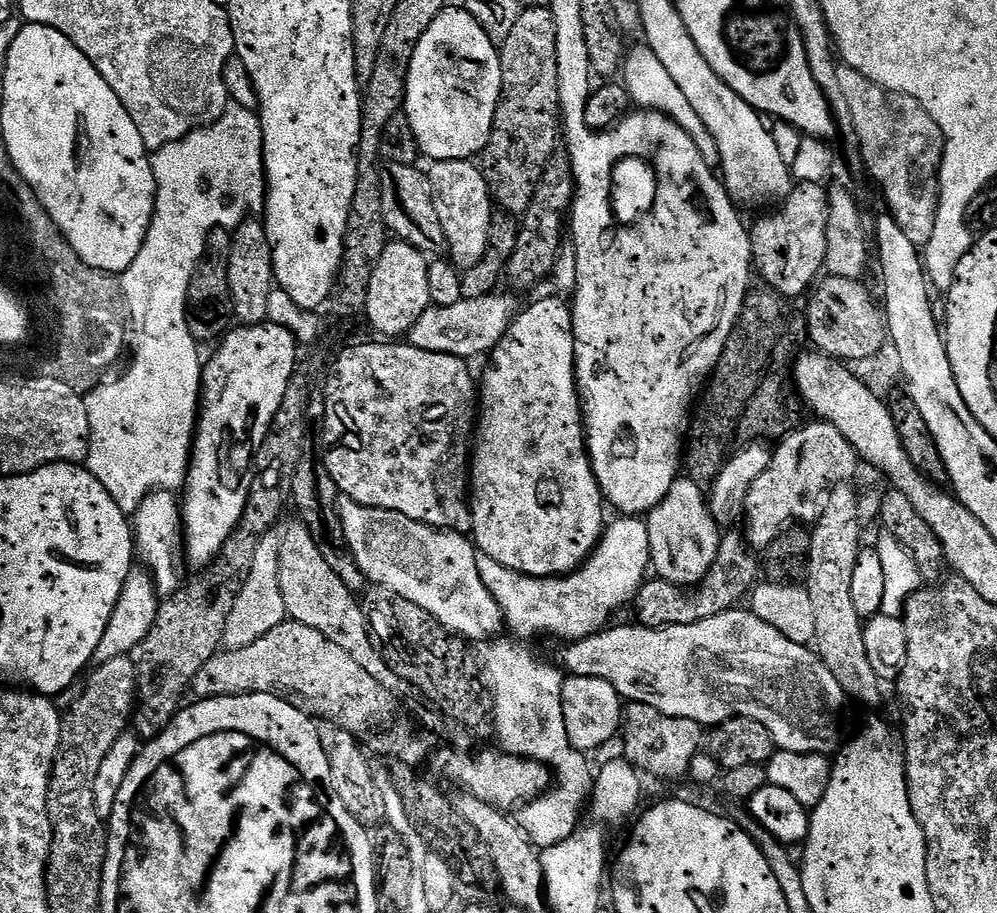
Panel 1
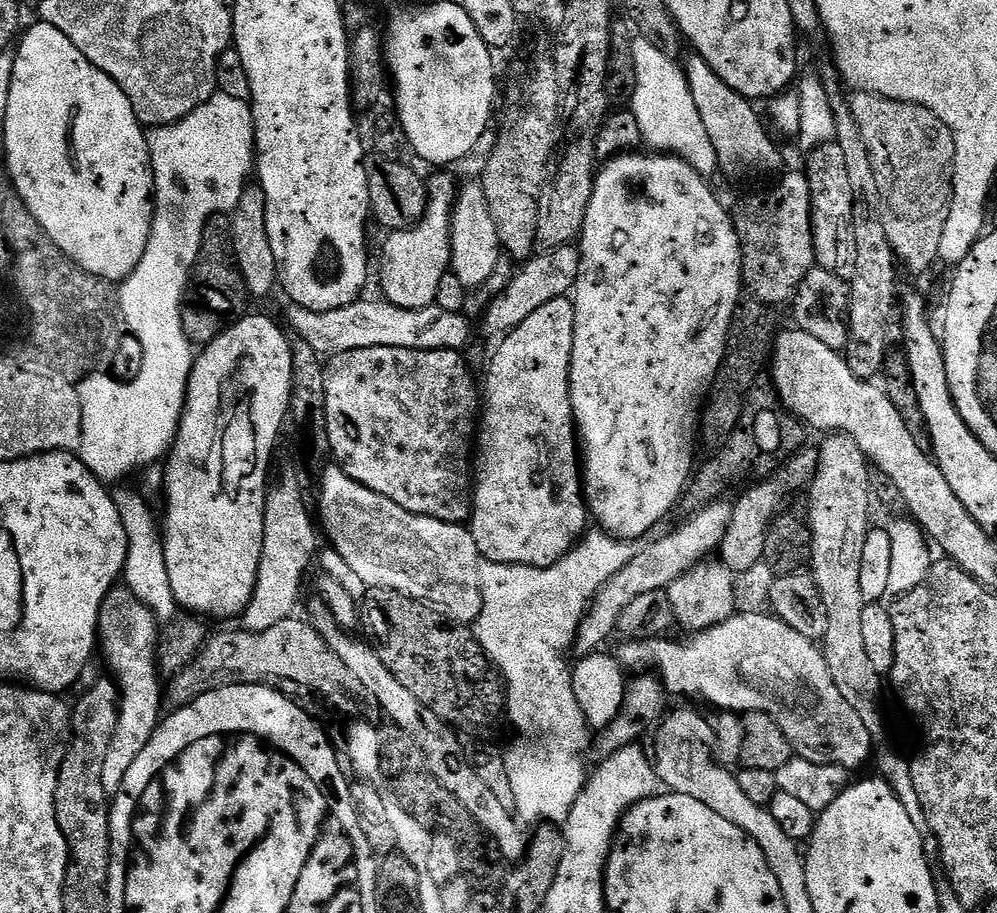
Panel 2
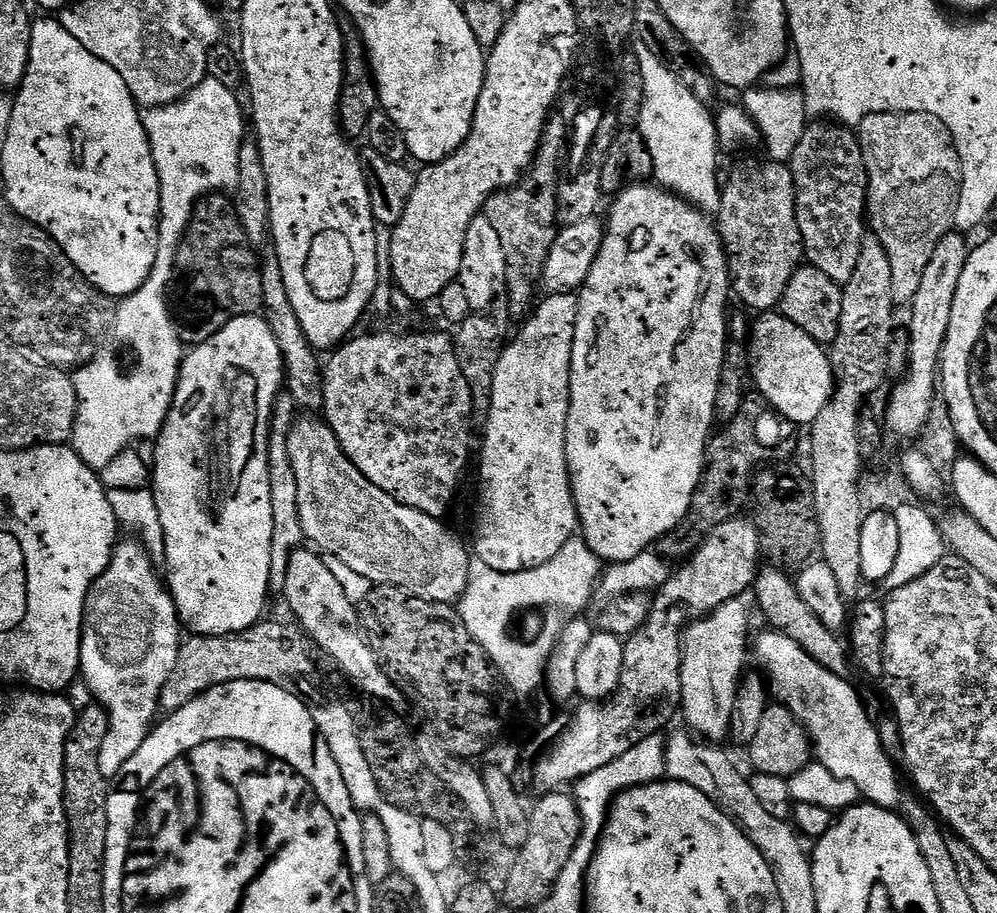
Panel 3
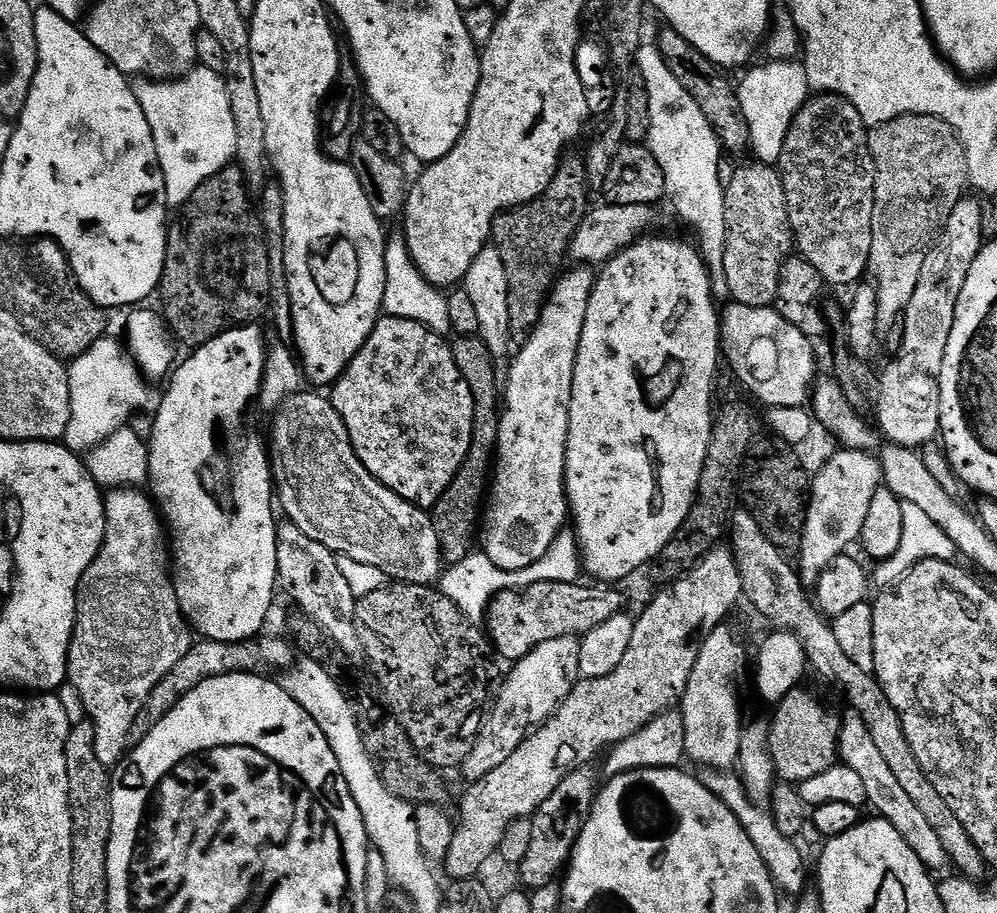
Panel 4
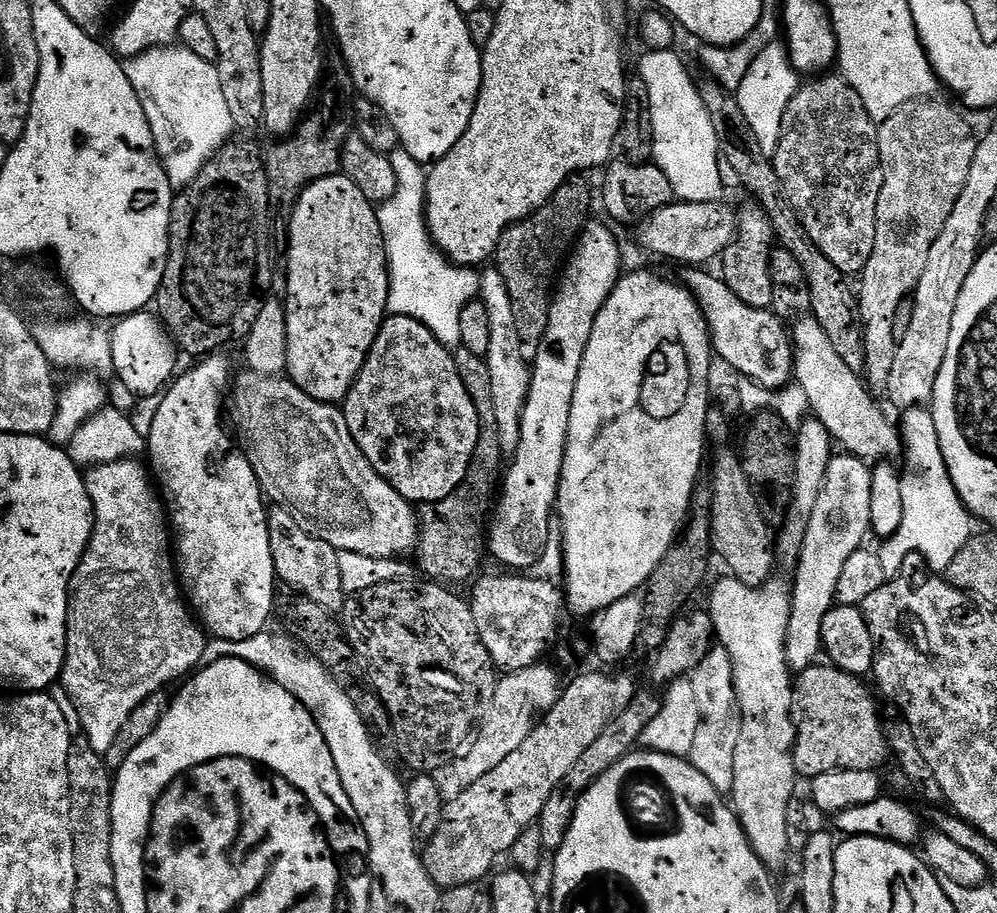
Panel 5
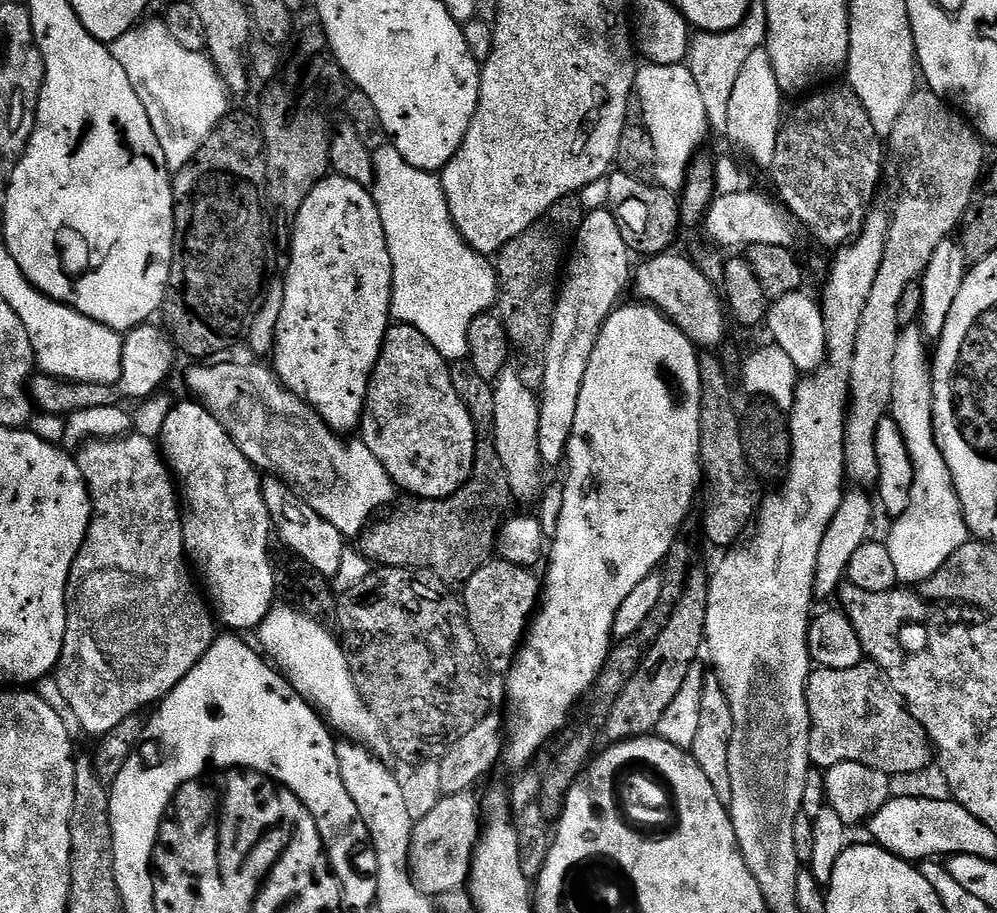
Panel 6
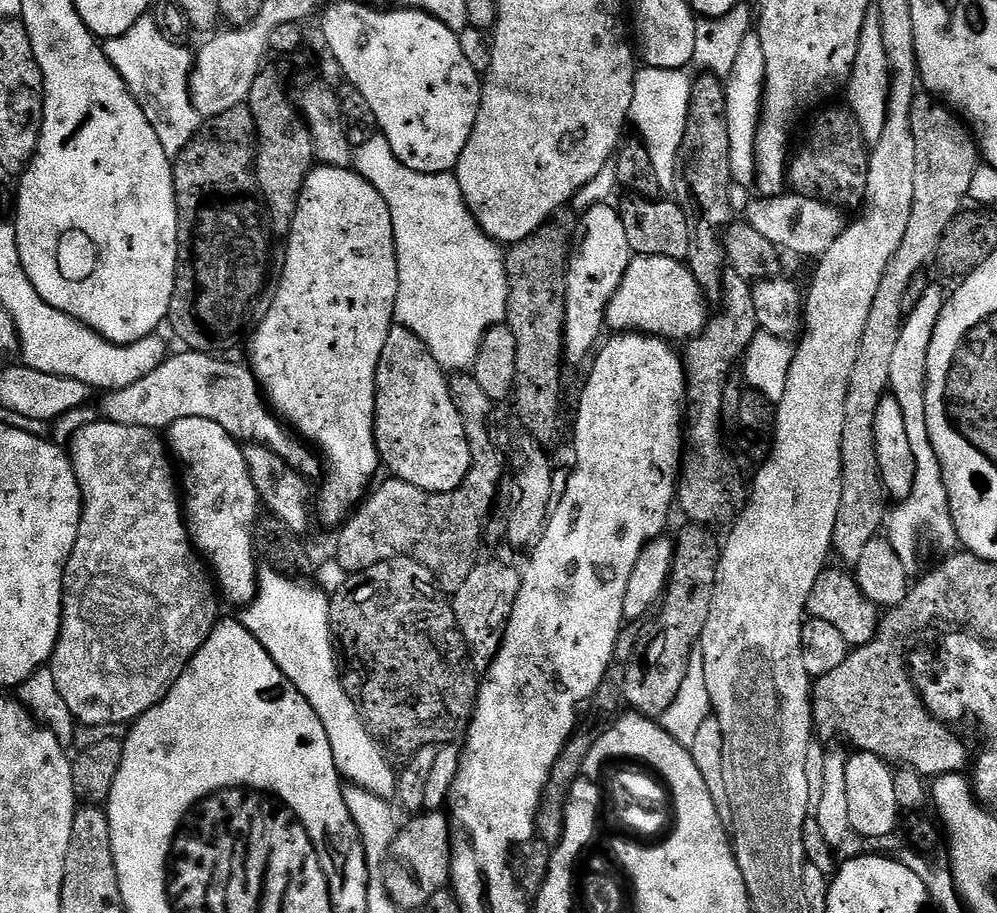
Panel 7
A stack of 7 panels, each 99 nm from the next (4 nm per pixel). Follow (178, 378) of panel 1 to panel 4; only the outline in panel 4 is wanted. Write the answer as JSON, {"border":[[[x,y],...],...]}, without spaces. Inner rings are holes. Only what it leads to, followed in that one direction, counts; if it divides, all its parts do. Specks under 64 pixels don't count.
{"border":[[[199,66],[178,80],[135,81],[136,97],[150,122],[158,162],[166,182],[168,203],[179,210],[214,174],[229,167],[236,158],[234,113],[230,110],[230,94],[226,94],[224,77],[219,72]],[[102,338],[67,365],[70,382],[70,424],[62,441],[77,454],[87,453],[129,423],[139,408],[148,404],[149,381],[137,368],[123,343]]]}

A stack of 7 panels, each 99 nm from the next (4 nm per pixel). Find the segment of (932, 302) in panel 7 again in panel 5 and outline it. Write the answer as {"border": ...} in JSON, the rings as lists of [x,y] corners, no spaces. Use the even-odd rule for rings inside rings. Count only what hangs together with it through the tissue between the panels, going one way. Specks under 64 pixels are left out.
{"border":[[[917,406],[907,409],[903,416],[904,421],[899,421],[898,431],[902,437],[902,456],[908,459],[908,468],[912,473],[902,479],[902,526],[898,526],[894,535],[887,537],[883,541],[884,548],[879,549],[880,561],[889,578],[895,577],[904,559],[915,552],[936,571],[933,573],[943,573],[950,562],[954,562],[954,554],[966,546],[974,532],[973,517],[948,477],[931,411],[927,407]]]}

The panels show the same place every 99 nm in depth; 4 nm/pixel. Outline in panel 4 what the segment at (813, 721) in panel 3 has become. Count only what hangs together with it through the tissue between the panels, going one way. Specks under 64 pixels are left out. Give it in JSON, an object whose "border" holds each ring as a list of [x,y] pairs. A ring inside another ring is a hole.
{"border":[[[848,714],[843,717],[840,725],[840,751],[839,759],[843,767],[854,770],[854,774],[859,774],[862,783],[866,785],[866,798],[871,807],[876,807],[881,817],[892,823],[894,830],[906,838],[906,846],[918,854],[918,858],[924,863],[924,867],[929,873],[937,874],[945,867],[949,867],[950,861],[946,854],[942,841],[938,838],[938,833],[928,824],[927,819],[918,810],[918,805],[902,791],[902,786],[894,778],[893,772],[890,771],[888,764],[882,758],[881,752],[878,751],[875,742],[870,739],[870,730],[855,714]]]}

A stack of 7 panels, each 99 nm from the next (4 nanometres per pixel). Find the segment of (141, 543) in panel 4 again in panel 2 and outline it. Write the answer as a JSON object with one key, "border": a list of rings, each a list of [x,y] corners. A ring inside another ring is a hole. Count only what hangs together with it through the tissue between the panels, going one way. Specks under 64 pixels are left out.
{"border":[[[117,586],[109,592],[100,607],[98,652],[108,663],[111,679],[120,690],[120,721],[114,730],[106,760],[102,767],[102,786],[105,793],[114,794],[126,778],[126,770],[134,766],[134,758],[146,750],[150,738],[162,723],[162,679],[158,671],[158,621],[155,614],[128,587]]]}

